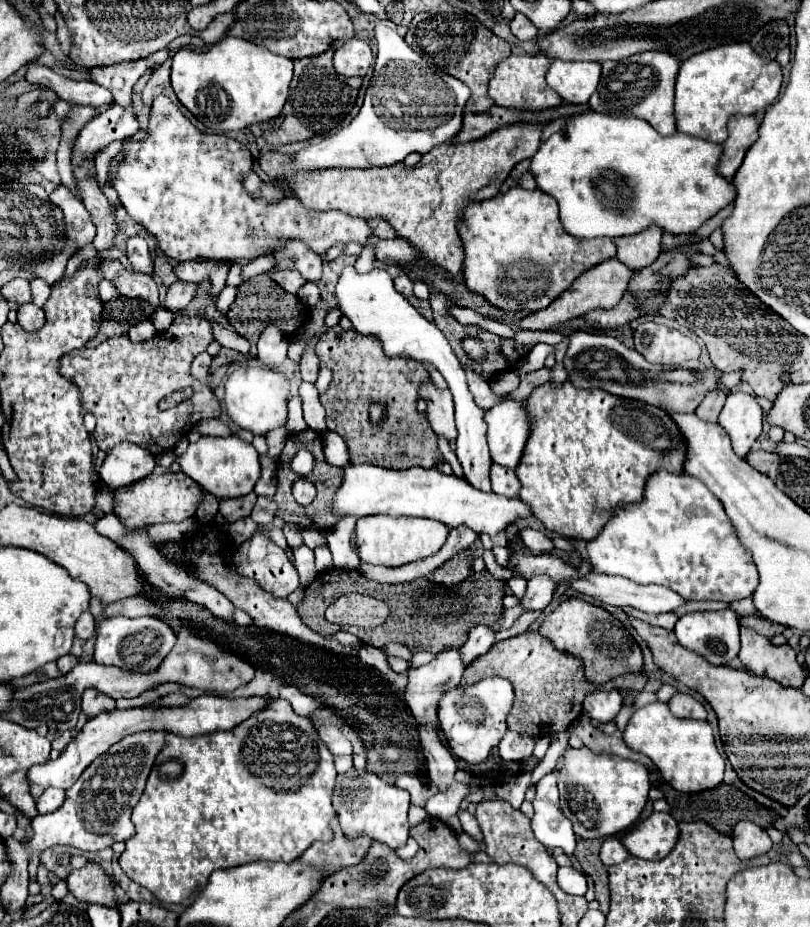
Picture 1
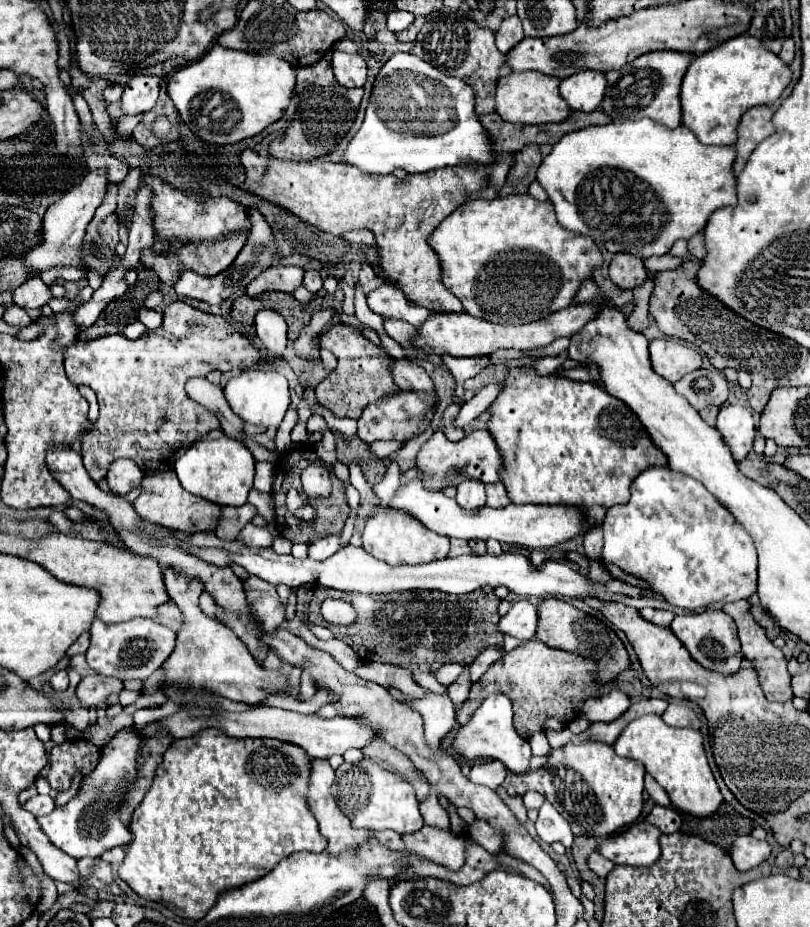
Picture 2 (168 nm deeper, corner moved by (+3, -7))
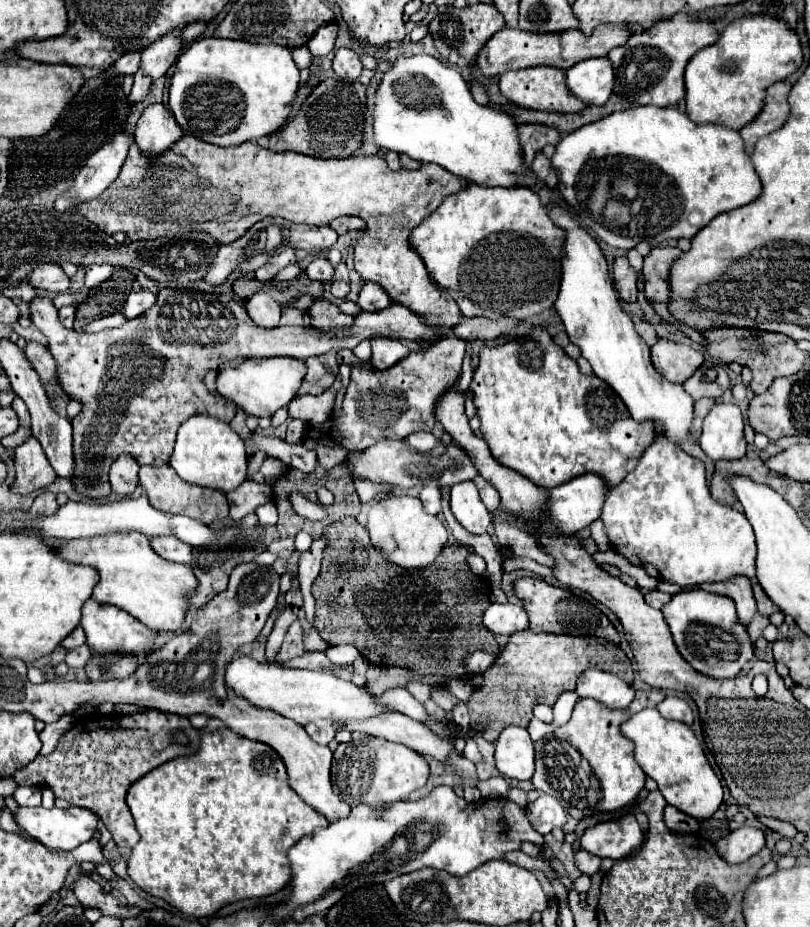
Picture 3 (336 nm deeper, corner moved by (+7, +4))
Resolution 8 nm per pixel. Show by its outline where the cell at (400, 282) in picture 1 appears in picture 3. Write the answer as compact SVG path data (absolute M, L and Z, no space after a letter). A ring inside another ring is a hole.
M366 283L360 291L360 297L356 301L356 305L362 311L380 311L392 305L390 297L384 293L384 289L380 289L376 283Z

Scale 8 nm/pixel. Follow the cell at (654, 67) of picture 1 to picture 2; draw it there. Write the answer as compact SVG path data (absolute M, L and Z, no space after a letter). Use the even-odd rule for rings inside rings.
M648 52L646 56L638 56L634 64L626 64L626 68L614 70L606 74L608 86L606 86L606 96L600 104L600 110L608 114L614 122L626 122L626 120L636 120L636 118L650 118L656 124L664 128L678 128L680 126L680 82L688 70L692 56L686 56L686 52Z

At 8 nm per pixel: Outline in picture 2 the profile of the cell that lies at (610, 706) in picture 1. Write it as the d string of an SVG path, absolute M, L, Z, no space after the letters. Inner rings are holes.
M612 690L610 694L600 698L588 698L582 706L582 716L588 722L612 722L622 712L626 712L628 706L630 698L620 690Z

